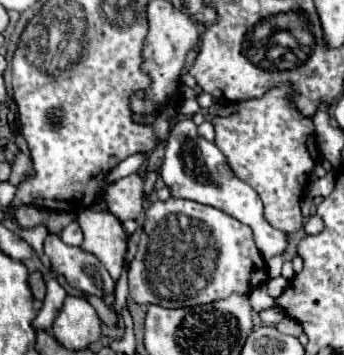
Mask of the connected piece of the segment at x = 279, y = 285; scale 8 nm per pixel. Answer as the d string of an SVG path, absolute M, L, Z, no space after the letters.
M277 276L277 278L273 278L273 280L267 282L267 294L275 298L275 296L279 296L279 294L287 288L287 284L289 284L289 282L287 282L283 276Z

